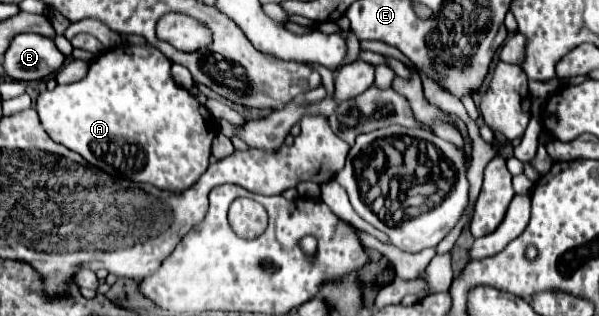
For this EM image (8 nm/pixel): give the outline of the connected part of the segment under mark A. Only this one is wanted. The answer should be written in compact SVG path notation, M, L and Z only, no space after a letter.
M120 45L104 51L90 63L84 79L40 93L36 111L46 133L56 143L80 153L90 161L90 165L110 173L112 177L144 181L168 191L184 191L208 169L210 147L218 125L204 105L174 83L168 59L158 49L152 49L152 45Z

